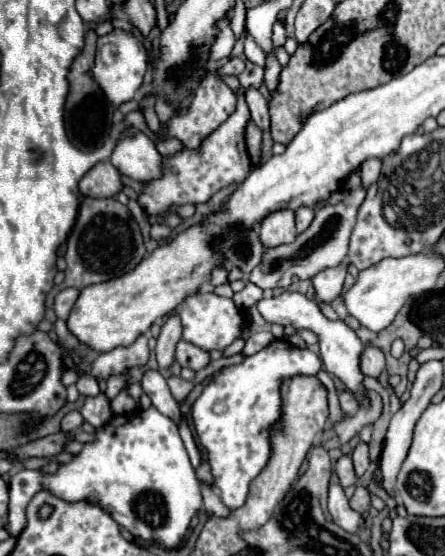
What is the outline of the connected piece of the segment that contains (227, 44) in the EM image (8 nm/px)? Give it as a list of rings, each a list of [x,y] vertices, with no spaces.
[[[220,21],[218,27],[220,27],[220,33],[216,37],[216,43],[212,45],[212,59],[216,59],[216,61],[224,59],[224,57],[230,57],[230,51],[232,51],[232,47],[236,43],[228,21]]]

